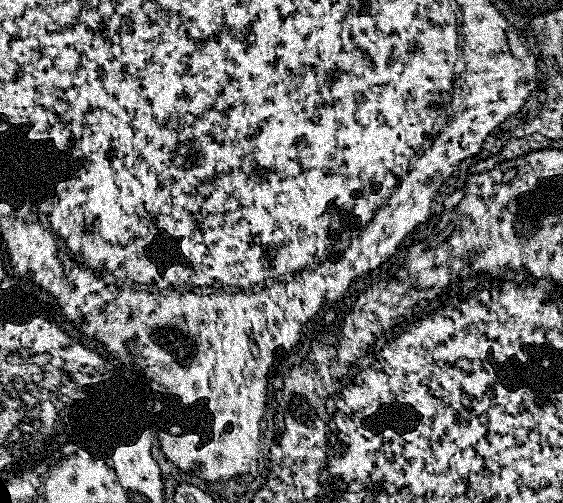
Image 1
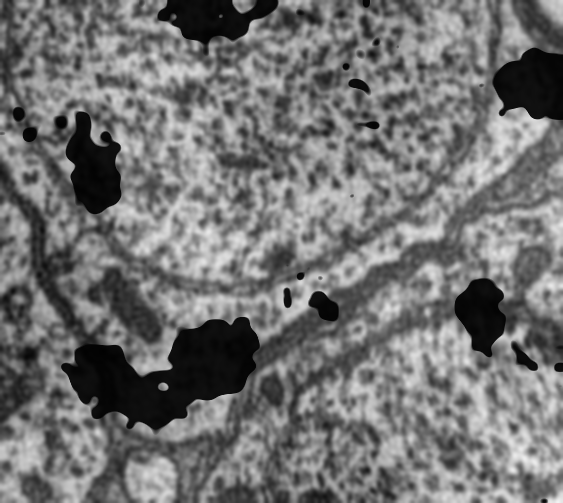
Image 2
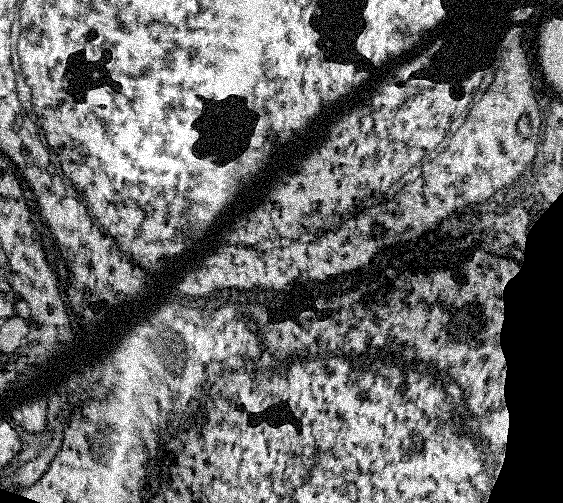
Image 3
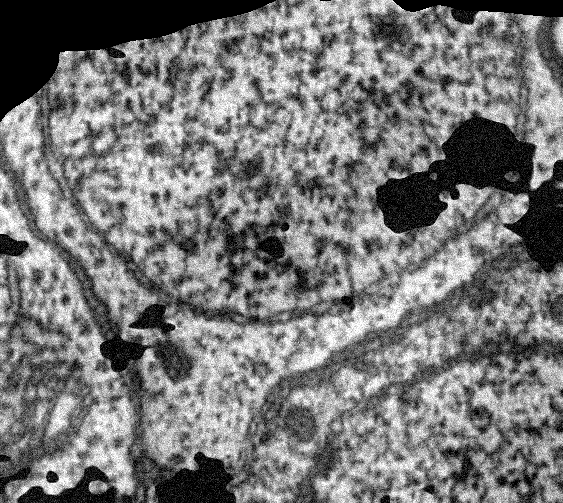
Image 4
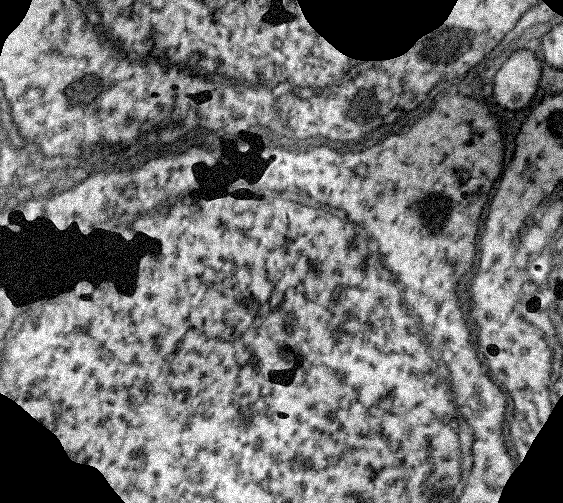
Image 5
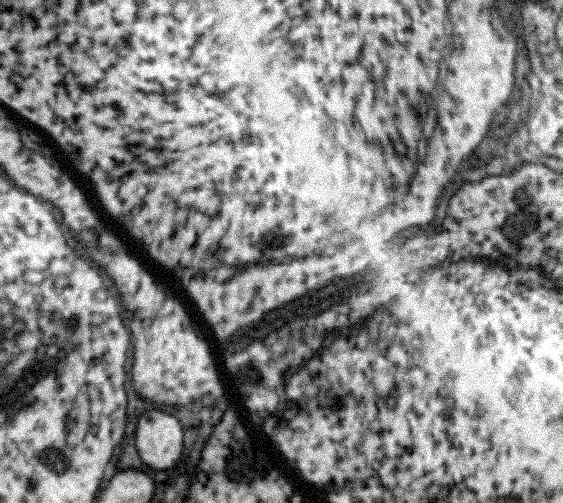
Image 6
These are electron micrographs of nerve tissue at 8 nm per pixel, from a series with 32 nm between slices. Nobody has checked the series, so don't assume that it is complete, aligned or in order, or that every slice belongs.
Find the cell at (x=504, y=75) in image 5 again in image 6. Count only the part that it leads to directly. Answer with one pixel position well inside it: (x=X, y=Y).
(x=158, y=438)

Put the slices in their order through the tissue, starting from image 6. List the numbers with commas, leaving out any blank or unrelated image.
6, 2, 1, 4, 3, 5

